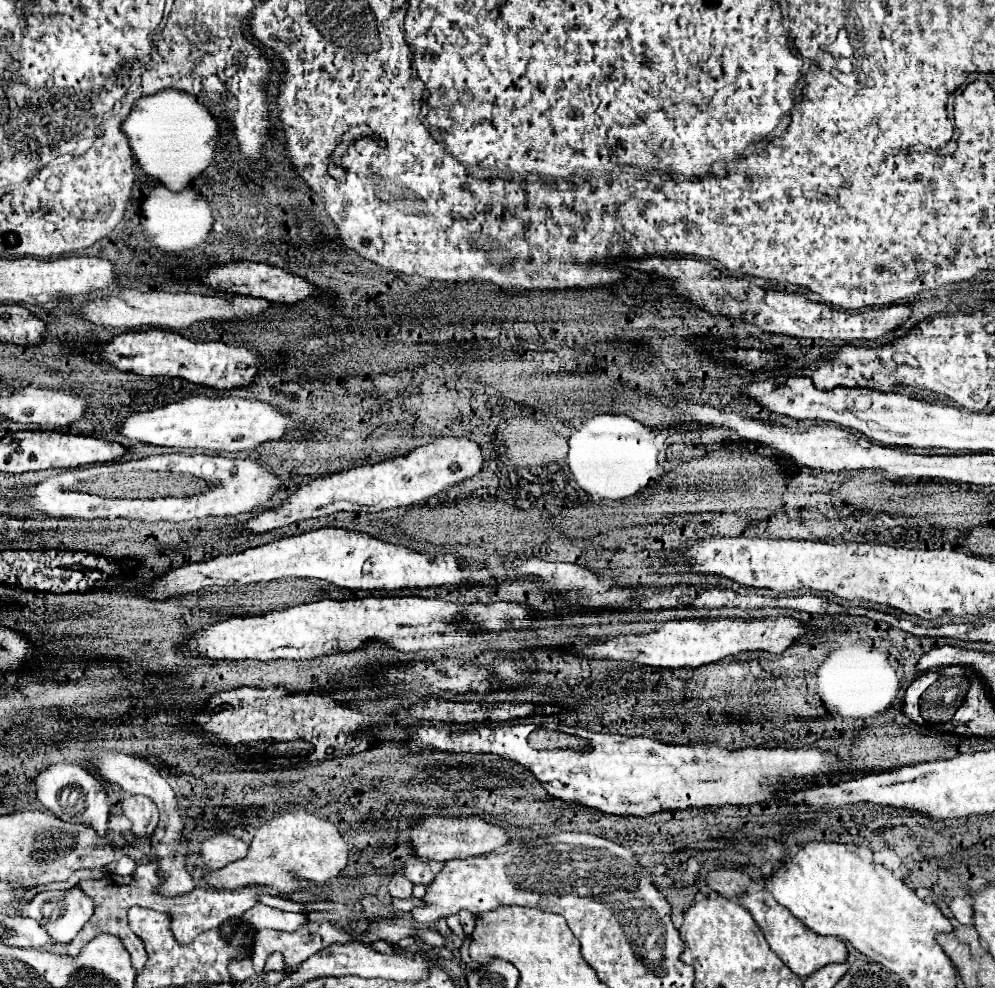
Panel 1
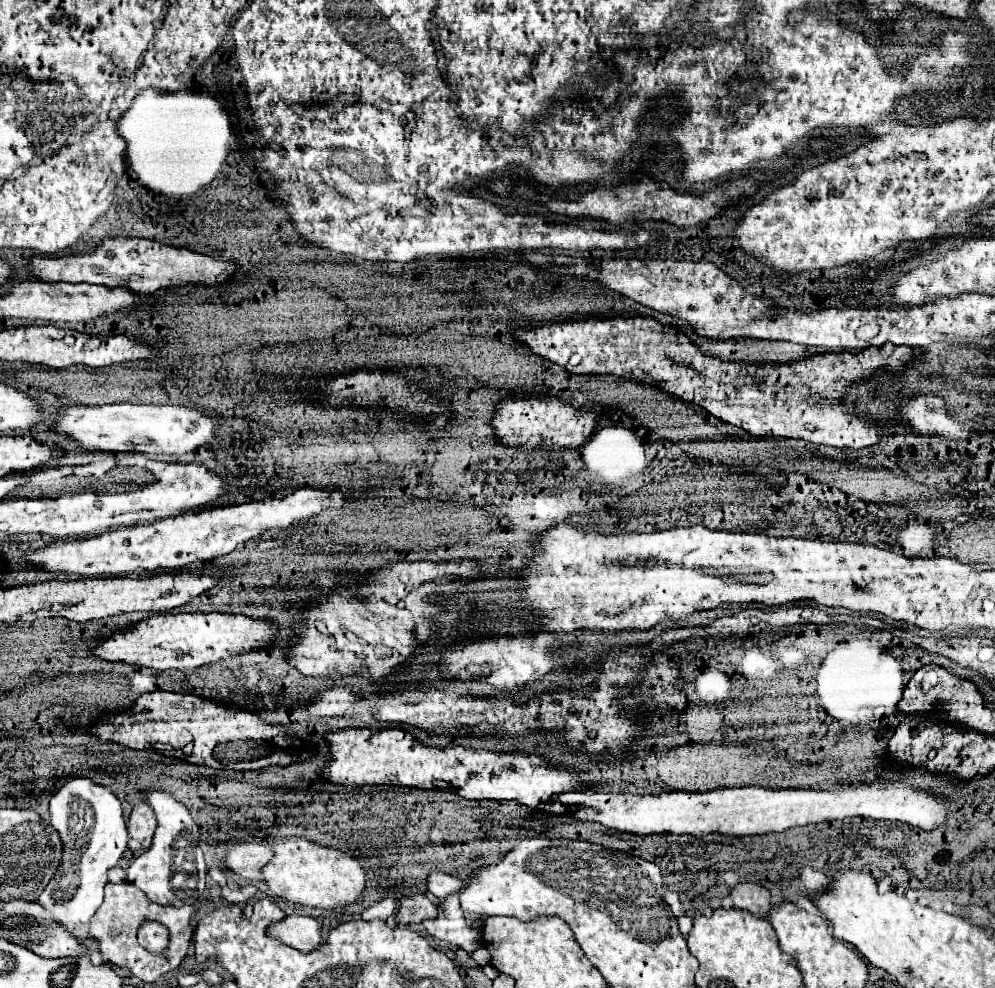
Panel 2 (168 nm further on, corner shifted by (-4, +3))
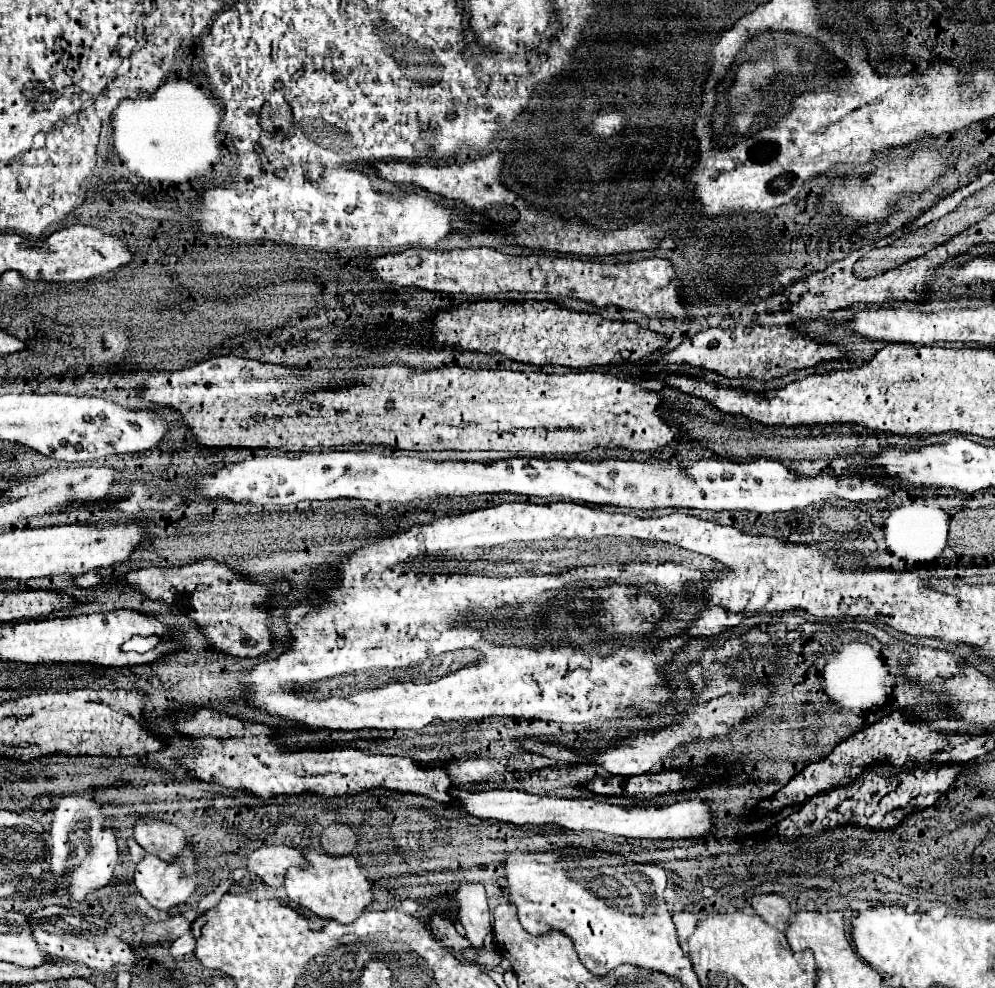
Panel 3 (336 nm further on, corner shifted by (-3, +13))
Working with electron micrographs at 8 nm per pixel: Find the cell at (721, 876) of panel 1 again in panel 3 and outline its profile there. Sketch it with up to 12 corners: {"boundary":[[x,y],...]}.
{"boundary":[[779,893],[751,897],[755,913],[773,927],[785,927],[789,903]]}

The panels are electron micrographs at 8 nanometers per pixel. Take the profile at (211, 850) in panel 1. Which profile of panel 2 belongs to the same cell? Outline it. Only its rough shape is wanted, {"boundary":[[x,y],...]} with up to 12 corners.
{"boundary":[[230,843],[226,865],[250,881],[274,851],[268,843]]}

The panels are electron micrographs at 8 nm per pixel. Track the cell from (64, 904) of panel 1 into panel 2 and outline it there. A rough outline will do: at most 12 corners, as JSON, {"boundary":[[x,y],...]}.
{"boundary":[[86,777],[50,797],[60,867],[40,905],[86,925],[128,851],[116,795]]}

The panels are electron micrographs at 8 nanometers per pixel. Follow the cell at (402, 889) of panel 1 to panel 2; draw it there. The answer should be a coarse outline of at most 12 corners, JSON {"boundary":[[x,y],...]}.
{"boundary":[[424,895],[400,899],[402,925],[436,919],[438,909]]}

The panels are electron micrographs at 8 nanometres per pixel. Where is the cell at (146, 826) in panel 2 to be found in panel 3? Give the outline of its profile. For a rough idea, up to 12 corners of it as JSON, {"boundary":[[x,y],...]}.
{"boundary":[[151,817],[135,821],[133,837],[165,861],[187,845],[179,827]]}

